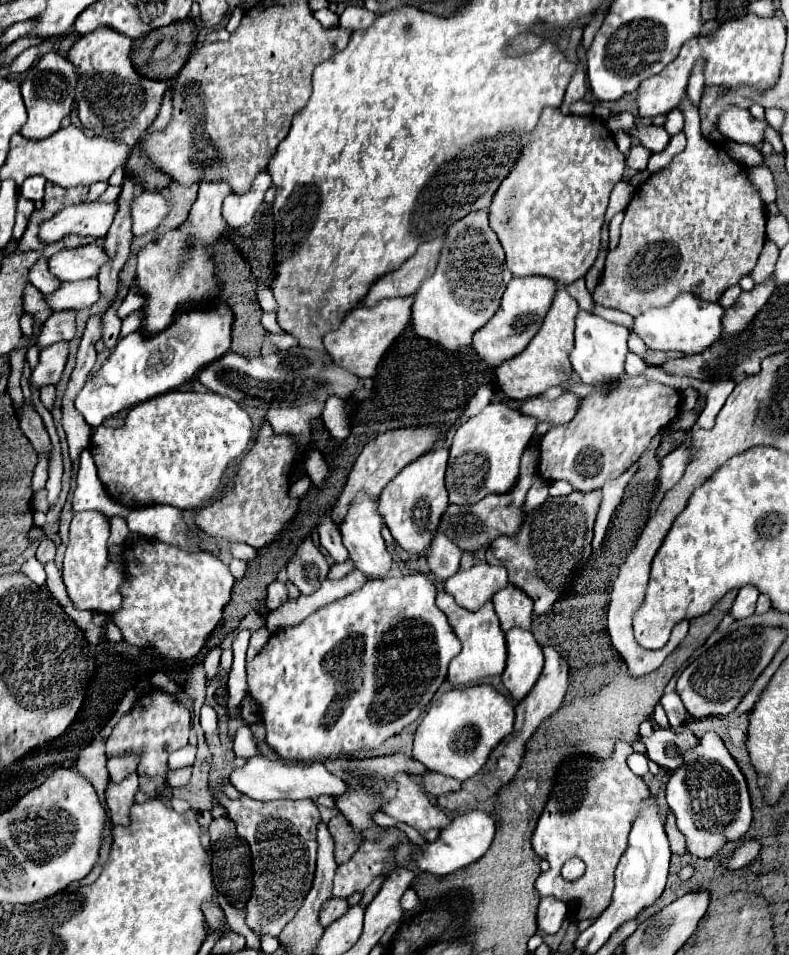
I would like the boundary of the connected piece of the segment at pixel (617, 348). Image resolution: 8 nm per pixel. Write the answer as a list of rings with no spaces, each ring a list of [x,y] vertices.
[[[581,309],[575,317],[575,347],[569,353],[571,365],[575,369],[575,373],[581,377],[583,383],[603,383],[609,379],[617,379],[619,375],[623,375],[623,363],[625,363],[625,355],[629,353],[627,349],[627,337],[629,337],[629,329],[611,321],[605,321],[599,315],[593,315],[585,309]]]

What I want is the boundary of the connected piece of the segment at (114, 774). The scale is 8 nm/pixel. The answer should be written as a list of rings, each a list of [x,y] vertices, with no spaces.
[[[133,755],[109,759],[109,761],[107,761],[107,769],[109,769],[111,783],[119,783],[119,781],[123,781],[127,775],[135,773],[135,769],[137,769],[137,763],[139,763],[139,761],[137,761]]]

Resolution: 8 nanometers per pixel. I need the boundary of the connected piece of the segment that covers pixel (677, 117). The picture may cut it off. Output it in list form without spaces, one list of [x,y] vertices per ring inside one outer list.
[[[673,109],[673,111],[669,111],[665,117],[667,117],[667,121],[665,121],[663,127],[667,129],[669,135],[677,135],[677,133],[683,131],[685,119],[683,119],[683,111],[681,111],[681,109]]]

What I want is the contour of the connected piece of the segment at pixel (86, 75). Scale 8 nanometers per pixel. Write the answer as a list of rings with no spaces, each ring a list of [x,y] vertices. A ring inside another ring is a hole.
[[[99,27],[81,35],[67,53],[67,61],[77,69],[79,81],[75,89],[75,107],[79,121],[95,135],[127,143],[129,147],[139,141],[147,127],[155,121],[167,83],[141,77],[131,59],[131,39],[111,27]]]

